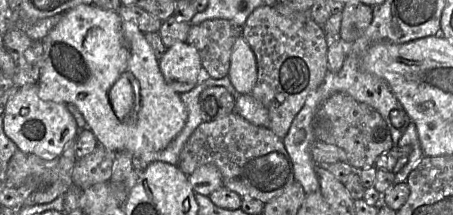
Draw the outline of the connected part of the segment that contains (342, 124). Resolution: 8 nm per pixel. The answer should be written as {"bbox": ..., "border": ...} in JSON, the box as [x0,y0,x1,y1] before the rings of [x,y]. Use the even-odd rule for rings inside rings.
{"bbox":[312,93,394,171],"border":[[[335,93],[318,106],[312,128],[316,141],[343,149],[347,154],[347,163],[357,171],[375,166],[377,158],[389,152],[394,145],[380,113],[344,93]]]}

